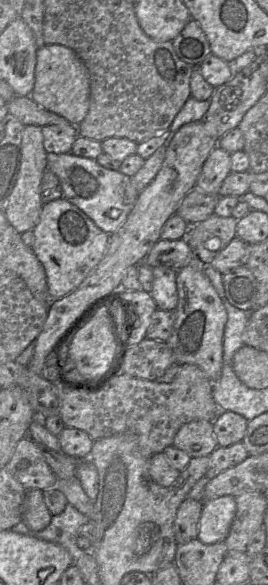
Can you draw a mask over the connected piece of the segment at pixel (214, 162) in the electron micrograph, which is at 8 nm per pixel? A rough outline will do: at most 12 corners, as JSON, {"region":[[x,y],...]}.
{"region":[[216,146],[196,188],[217,195],[230,172],[230,153]]}

